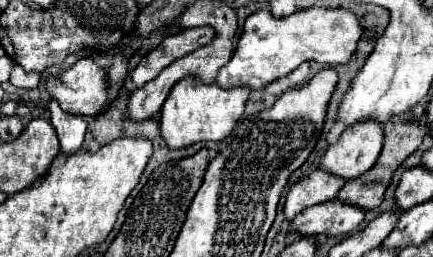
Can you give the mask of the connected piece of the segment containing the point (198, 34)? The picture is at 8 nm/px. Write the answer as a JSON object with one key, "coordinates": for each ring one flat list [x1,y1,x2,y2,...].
{"coordinates":[[200,26,200,28,186,28,180,30,174,36,166,36,160,46,150,50,140,64,132,72,132,82,140,88,146,82,154,80,166,66,170,66,174,60,198,50,200,46,206,46,214,40,214,28]]}

